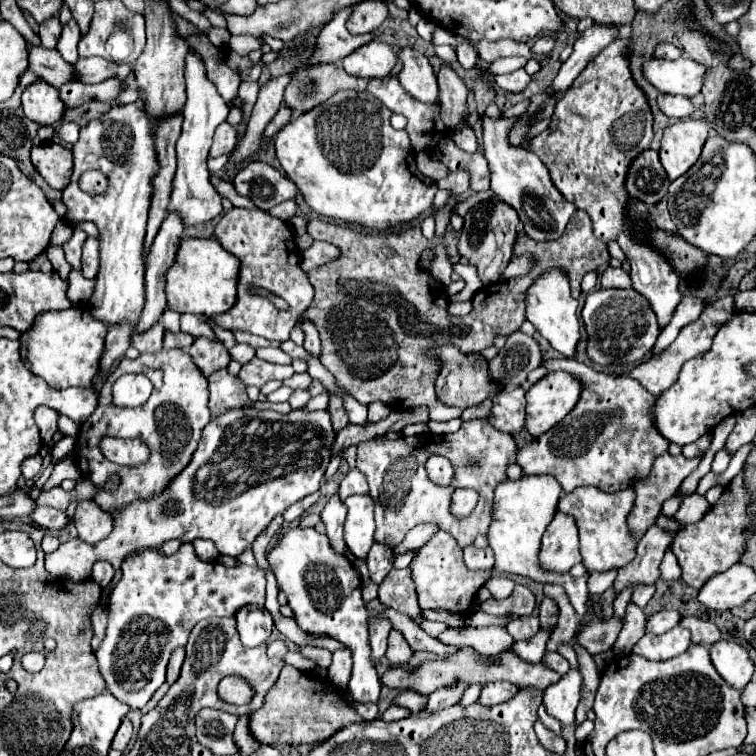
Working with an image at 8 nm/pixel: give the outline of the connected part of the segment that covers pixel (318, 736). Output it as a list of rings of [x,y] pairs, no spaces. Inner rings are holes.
[[[284,665],[276,685],[266,695],[264,707],[252,713],[250,729],[254,737],[266,745],[318,745],[330,739],[336,731],[360,721],[362,717],[350,703],[344,703],[340,689],[334,687],[328,677],[318,677],[314,673],[298,671],[292,665]]]

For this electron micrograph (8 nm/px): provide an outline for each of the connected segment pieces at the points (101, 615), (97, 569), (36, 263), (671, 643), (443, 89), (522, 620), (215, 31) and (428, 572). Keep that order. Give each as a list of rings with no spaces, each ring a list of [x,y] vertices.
[[[98,605],[92,611],[92,629],[94,629],[94,637],[92,637],[92,649],[96,651],[96,645],[100,645],[100,639],[104,637],[104,623],[106,623],[106,605]]]
[[[96,561],[92,567],[92,579],[96,579],[102,587],[106,587],[110,583],[112,573],[114,573],[114,569],[110,567],[108,561]]]
[[[42,253],[42,255],[38,255],[34,261],[30,261],[28,263],[28,267],[32,269],[32,271],[42,271],[42,273],[52,273],[52,263],[48,261],[48,257]]]
[[[674,627],[672,631],[664,633],[664,635],[652,635],[646,633],[636,645],[634,651],[636,655],[642,655],[646,659],[652,661],[664,661],[664,659],[672,659],[680,653],[684,653],[690,647],[690,635],[688,629],[684,627]]]
[[[442,65],[438,71],[438,87],[440,87],[440,119],[448,129],[454,129],[460,121],[466,121],[468,105],[466,95],[468,87],[456,75],[450,65]]]
[[[530,615],[530,617],[518,617],[516,621],[510,621],[506,625],[506,631],[512,635],[514,641],[518,641],[518,639],[532,637],[538,631],[538,627],[540,627],[538,619],[534,615]]]
[[[211,27],[210,29],[206,30],[205,33],[210,39],[211,43],[216,46],[228,44],[231,37],[230,33],[226,29],[219,27]]]
[[[436,533],[424,547],[420,547],[412,561],[412,577],[416,583],[420,609],[446,609],[458,615],[470,615],[478,589],[492,577],[492,571],[470,571],[462,561],[462,547],[448,533]]]

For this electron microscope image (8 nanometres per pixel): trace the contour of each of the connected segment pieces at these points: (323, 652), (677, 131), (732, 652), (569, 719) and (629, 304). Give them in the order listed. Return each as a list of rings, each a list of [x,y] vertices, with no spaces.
[[[302,647],[300,649],[300,653],[304,655],[304,657],[308,657],[308,659],[312,659],[318,667],[322,667],[322,669],[328,669],[328,665],[330,665],[330,659],[332,659],[332,653],[328,651],[328,649],[314,649],[314,647]]]
[[[682,119],[668,125],[662,137],[660,161],[670,181],[684,175],[700,157],[708,127],[704,119]]]
[[[720,641],[710,647],[712,663],[720,677],[734,689],[744,689],[754,673],[754,663],[748,657],[748,651],[734,641]]]
[[[570,669],[558,683],[550,685],[544,691],[544,705],[552,717],[562,725],[574,723],[574,711],[580,701],[582,675],[578,669]]]
[[[598,289],[592,291],[582,309],[582,319],[588,333],[588,355],[604,367],[634,365],[650,355],[660,327],[646,297],[634,289]]]

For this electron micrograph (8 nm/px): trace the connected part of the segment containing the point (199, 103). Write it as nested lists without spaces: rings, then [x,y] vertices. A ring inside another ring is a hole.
[[[192,53],[186,55],[184,79],[186,79],[186,103],[182,109],[184,125],[182,125],[182,135],[176,143],[178,169],[176,169],[176,177],[172,183],[168,213],[178,213],[184,227],[188,229],[188,227],[194,227],[194,225],[200,225],[200,223],[214,219],[222,211],[222,205],[220,205],[222,199],[210,183],[207,159],[210,145],[212,145],[212,135],[214,135],[216,127],[222,121],[226,121],[230,107],[226,105],[222,95],[216,91],[214,83],[206,77],[206,69],[204,69],[202,59],[198,59]]]

